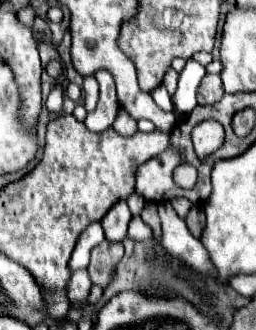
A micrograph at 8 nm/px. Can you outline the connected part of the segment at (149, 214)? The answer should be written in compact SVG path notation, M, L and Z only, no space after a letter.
M154 201L144 203L140 217L142 217L142 221L144 221L146 225L150 225L150 227L154 229L154 239L156 239L156 243L160 243L160 219L158 219L156 203L154 203Z

